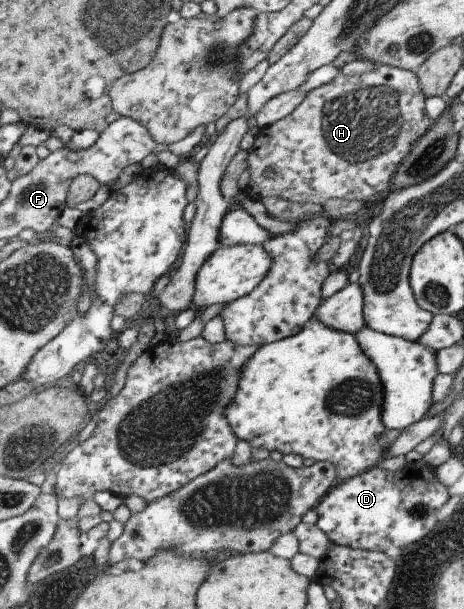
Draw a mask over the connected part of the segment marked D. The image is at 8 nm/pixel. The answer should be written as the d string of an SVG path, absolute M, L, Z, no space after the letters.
M374 467L372 470L360 476L355 476L343 483L336 484L327 495L314 508L317 513L318 526L331 538L333 543L350 546L353 549L384 553L394 548L404 548L408 544L414 544L422 538L426 538L436 524L436 512L448 502L448 490L434 478L434 470L430 482L426 482L426 472L406 476L400 481L396 479L395 471L380 470Z

